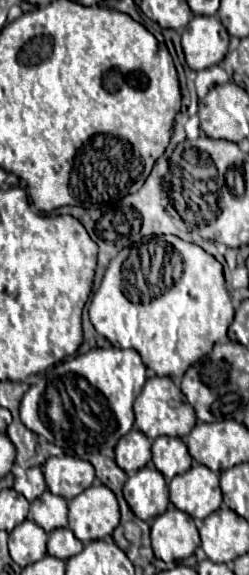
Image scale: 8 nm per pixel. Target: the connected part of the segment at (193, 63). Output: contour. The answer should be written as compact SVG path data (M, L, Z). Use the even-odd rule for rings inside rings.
M195 16L183 30L183 54L191 70L219 64L229 46L229 34L217 16Z

